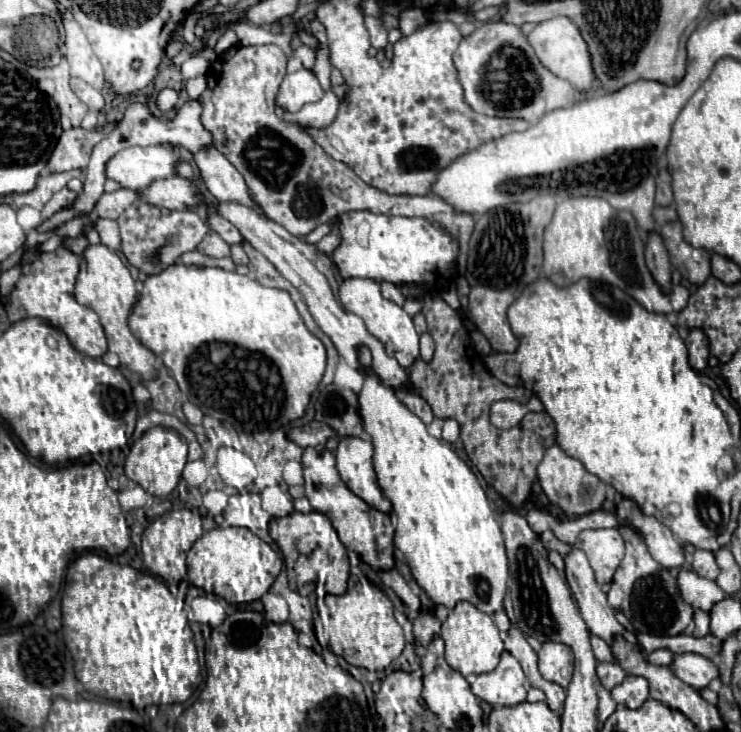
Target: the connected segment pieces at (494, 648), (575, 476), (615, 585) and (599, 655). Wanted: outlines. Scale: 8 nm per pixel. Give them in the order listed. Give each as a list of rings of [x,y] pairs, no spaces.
[[[457,602],[449,612],[449,618],[441,626],[441,638],[445,640],[445,660],[453,670],[459,670],[463,676],[491,672],[499,664],[503,652],[503,640],[491,616],[479,612],[471,602]]]
[[[553,444],[551,448],[545,450],[545,456],[541,460],[541,464],[537,466],[537,478],[539,484],[545,492],[545,496],[549,498],[551,504],[559,506],[565,514],[573,514],[573,516],[581,516],[581,514],[589,514],[595,512],[603,506],[605,498],[607,498],[607,486],[605,482],[601,482],[595,474],[587,472],[585,466],[577,460],[567,456],[561,446]]]
[[[621,526],[621,536],[625,540],[627,552],[625,558],[621,560],[613,582],[611,582],[611,590],[609,590],[609,604],[623,612],[633,624],[635,628],[643,626],[645,630],[657,634],[657,636],[677,636],[683,634],[687,624],[693,618],[693,608],[683,602],[679,590],[677,590],[677,582],[675,578],[669,574],[667,568],[659,566],[659,562],[653,560],[653,556],[649,554],[643,538],[631,528],[631,526]]]
[[[591,634],[591,646],[593,646],[593,654],[595,654],[595,658],[597,658],[599,662],[615,662],[609,644],[603,642],[599,636],[593,636],[593,634]]]

